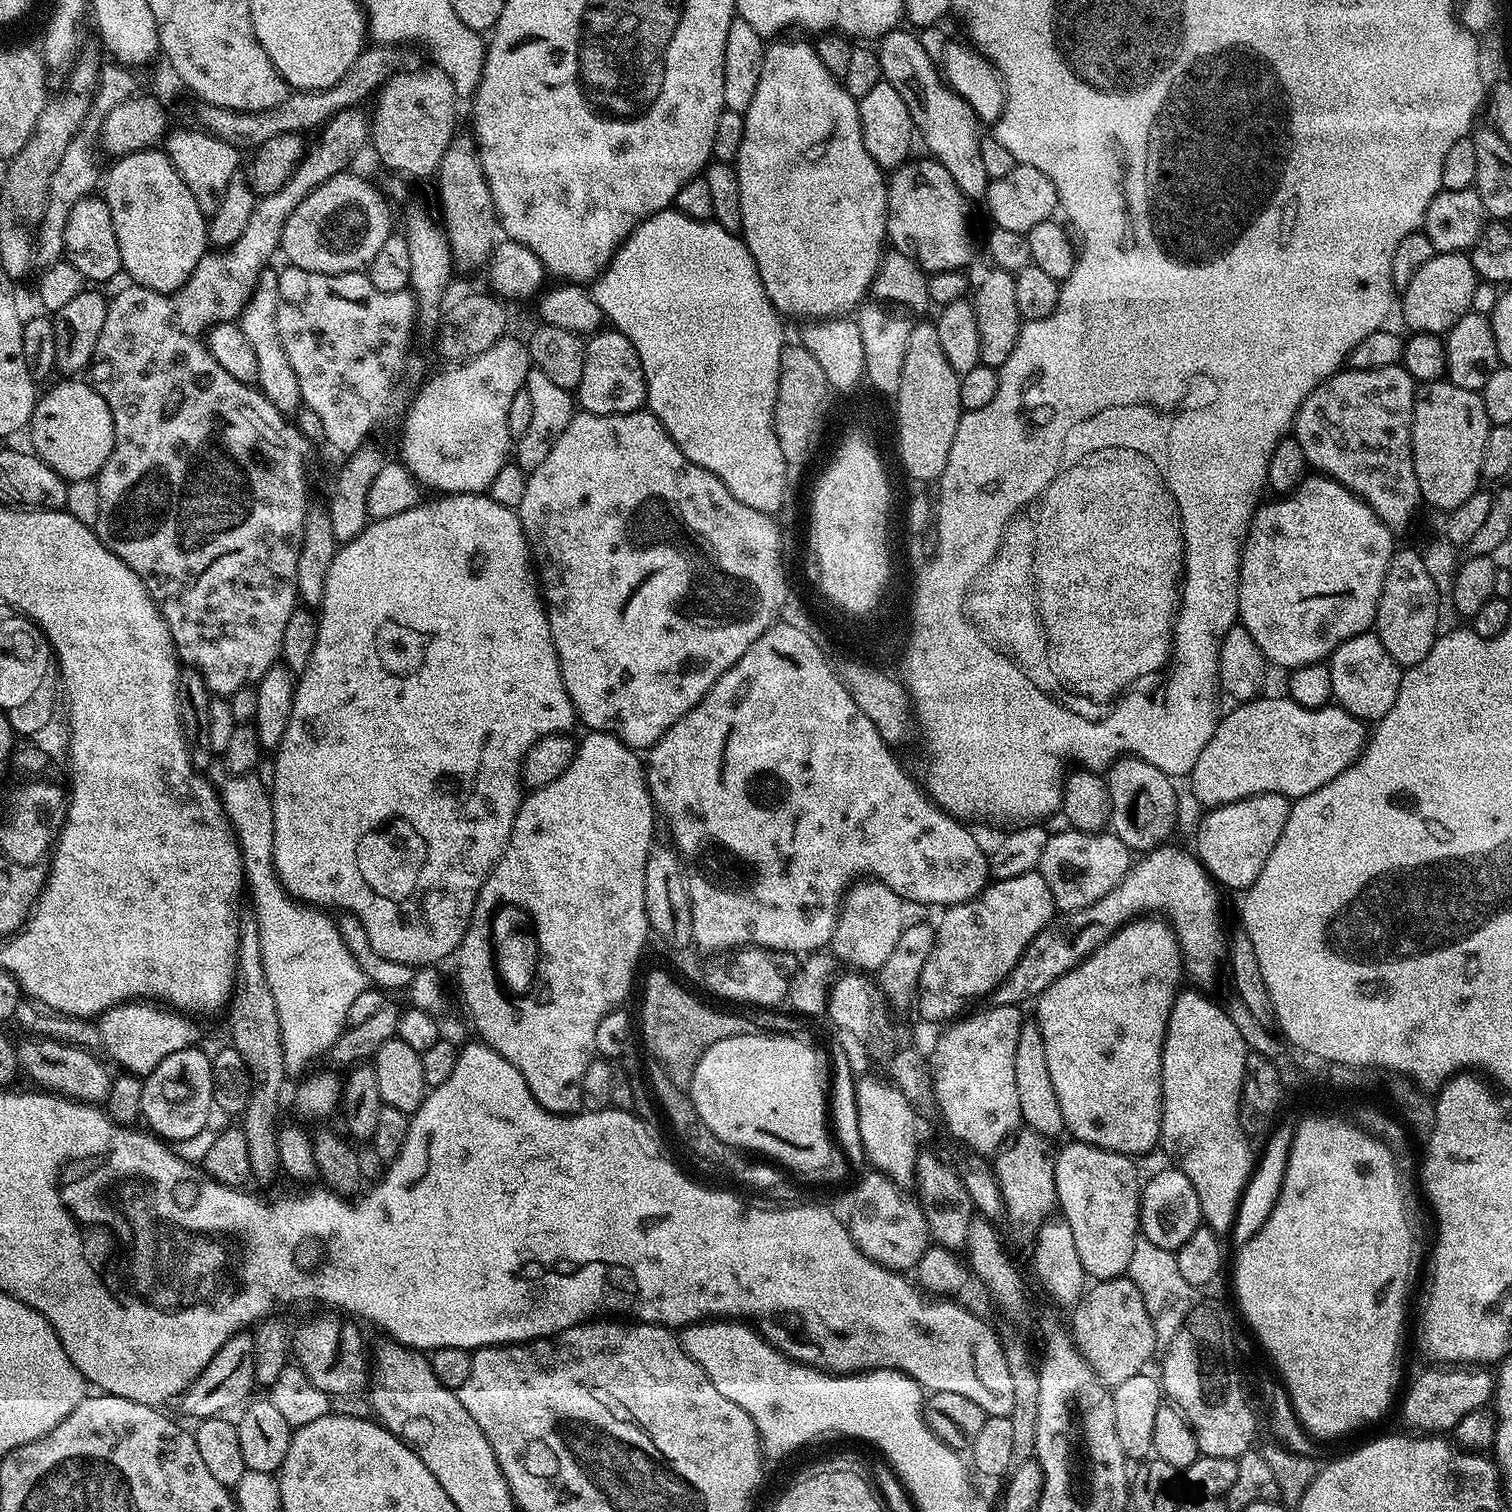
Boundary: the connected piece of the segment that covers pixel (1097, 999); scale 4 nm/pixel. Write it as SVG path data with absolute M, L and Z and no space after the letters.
M1137 918L1035 997L1034 1022L1040 1027L1050 1082L1054 1082L1064 1126L1073 1141L1131 1158L1144 1156L1159 1145L1162 1054L1170 1010L1182 988L1180 976L1182 980L1180 943L1171 927L1160 918Z

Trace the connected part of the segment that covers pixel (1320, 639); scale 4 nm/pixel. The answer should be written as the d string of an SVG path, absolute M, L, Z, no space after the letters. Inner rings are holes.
M1323 474L1309 475L1296 488L1295 492L1285 495L1283 498L1276 498L1273 504L1261 503L1256 510L1255 518L1252 519L1252 526L1248 529L1248 536L1244 539L1244 553L1240 559L1240 581L1238 582L1238 610L1240 614L1238 620L1244 625L1250 638L1254 638L1254 642L1258 642L1265 660L1271 662L1275 667L1277 664L1278 667L1284 668L1283 670L1301 668L1307 664L1319 664L1327 661L1336 648L1342 646L1342 642L1369 631L1376 623L1378 598L1382 594L1388 564L1392 561L1394 551L1392 540L1394 540L1394 534L1382 523L1378 514L1374 514L1374 510L1370 510L1370 506L1366 506L1366 502L1362 502L1353 492L1341 486L1338 481L1330 480Z

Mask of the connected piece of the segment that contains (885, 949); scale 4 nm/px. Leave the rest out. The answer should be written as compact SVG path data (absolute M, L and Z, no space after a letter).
M857 879L844 893L844 899L840 902L840 912L836 915L830 945L832 955L841 965L849 964L852 967L849 969L859 970L864 974L876 974L886 958L893 953L894 946L906 927L904 908L905 901L879 879Z

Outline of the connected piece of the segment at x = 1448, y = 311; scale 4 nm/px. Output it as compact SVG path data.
M1441 252L1432 256L1430 262L1426 262L1426 266L1422 266L1402 289L1404 320L1409 329L1412 332L1446 334L1470 311L1477 281L1472 261L1464 252Z

